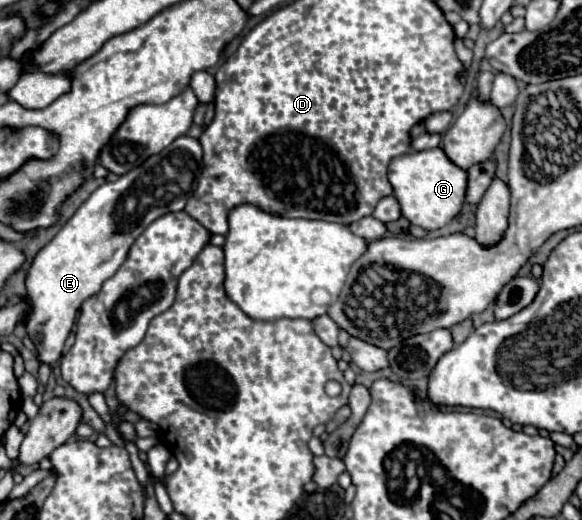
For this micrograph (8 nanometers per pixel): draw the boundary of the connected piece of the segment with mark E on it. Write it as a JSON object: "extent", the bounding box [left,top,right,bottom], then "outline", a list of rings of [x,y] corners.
{"extent":[25,136,203,364],"outline":[[[179,136],[175,138],[167,148],[163,148],[159,154],[149,156],[141,166],[129,170],[127,174],[119,176],[115,182],[105,182],[99,186],[73,214],[73,218],[57,232],[57,236],[35,256],[33,266],[27,272],[27,302],[33,306],[33,314],[29,314],[29,322],[25,322],[25,330],[33,344],[39,350],[39,356],[43,362],[53,364],[61,358],[63,344],[67,340],[69,330],[73,328],[75,316],[79,312],[79,306],[83,300],[91,298],[101,290],[103,282],[111,278],[117,268],[125,262],[129,248],[137,240],[137,236],[159,216],[169,212],[179,212],[185,208],[187,200],[191,198],[203,164],[203,148],[197,138],[191,136]]]}

